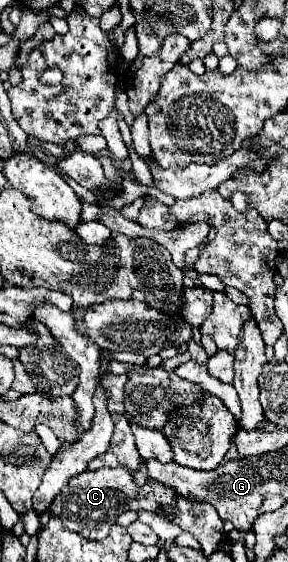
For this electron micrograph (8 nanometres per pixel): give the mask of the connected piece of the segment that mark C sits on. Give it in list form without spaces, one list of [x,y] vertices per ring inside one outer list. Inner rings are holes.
[[[117,467],[117,469],[97,469],[97,471],[83,471],[81,475],[73,477],[65,489],[61,489],[61,493],[57,495],[57,499],[51,503],[51,515],[59,515],[61,523],[83,535],[85,539],[91,539],[91,541],[101,541],[103,537],[107,537],[107,527],[113,527],[115,519],[133,509],[133,511],[139,511],[139,509],[145,509],[145,511],[151,511],[151,513],[157,513],[159,517],[161,515],[161,507],[167,509],[165,513],[165,519],[169,521],[169,517],[173,515],[173,507],[175,507],[175,491],[171,491],[169,487],[161,485],[161,483],[155,483],[155,481],[147,481],[145,485],[137,487],[133,483],[133,475],[131,471],[123,469],[123,467]]]

